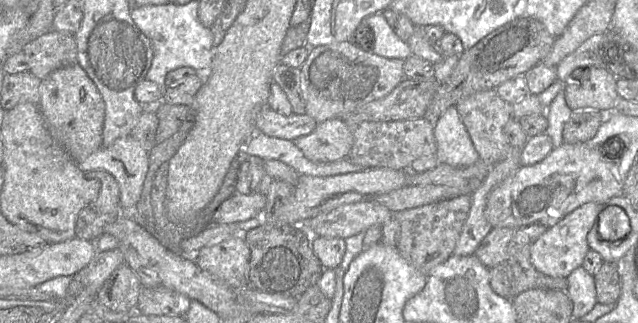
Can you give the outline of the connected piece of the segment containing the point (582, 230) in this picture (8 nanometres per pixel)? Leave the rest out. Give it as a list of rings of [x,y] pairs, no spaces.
[[[595,202],[583,204],[536,239],[530,249],[531,262],[536,270],[551,277],[567,278],[573,270],[582,266],[590,250],[587,235],[594,224],[599,205]]]

